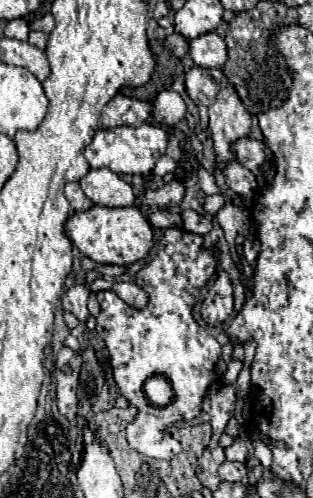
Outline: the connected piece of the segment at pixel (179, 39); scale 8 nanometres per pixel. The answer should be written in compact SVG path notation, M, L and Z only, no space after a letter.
M170 34L168 38L166 38L166 44L168 44L168 48L170 48L170 52L174 54L174 56L178 56L178 58L184 58L184 54L188 52L188 40L182 36L182 34Z

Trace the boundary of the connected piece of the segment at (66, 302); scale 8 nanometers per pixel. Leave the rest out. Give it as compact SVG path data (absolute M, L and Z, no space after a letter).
M76 284L72 288L68 288L62 296L62 306L66 312L72 312L80 322L84 322L90 314L86 308L86 300L88 300L88 286L86 284Z

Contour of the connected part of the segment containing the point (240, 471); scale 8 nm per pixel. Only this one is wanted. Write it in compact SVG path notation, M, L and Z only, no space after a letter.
M222 462L220 464L220 470L218 470L218 476L220 480L226 480L226 482L240 482L244 476L246 476L246 466L240 464L240 462Z

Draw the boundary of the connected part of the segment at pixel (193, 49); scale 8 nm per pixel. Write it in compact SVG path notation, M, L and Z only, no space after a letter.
M216 32L202 34L190 40L190 56L196 66L222 68L226 62L226 44Z

